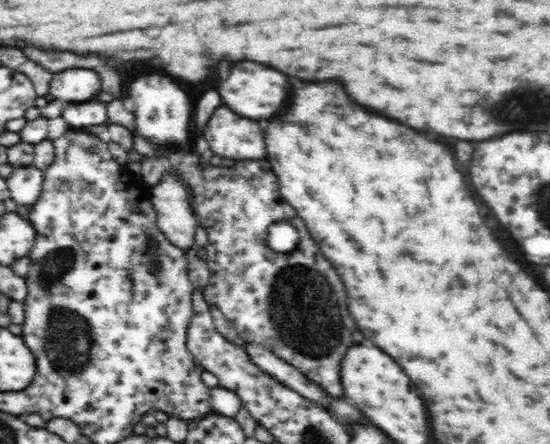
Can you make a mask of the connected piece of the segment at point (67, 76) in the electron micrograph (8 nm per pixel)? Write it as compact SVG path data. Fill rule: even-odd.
M71 68L53 74L49 93L63 105L95 100L101 92L101 78L85 68Z

